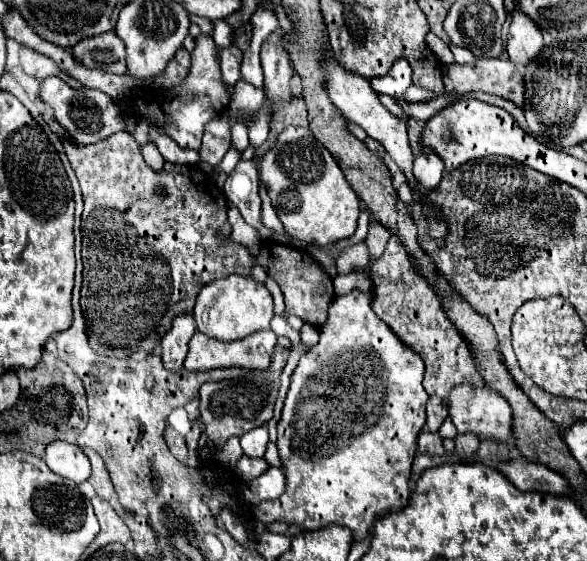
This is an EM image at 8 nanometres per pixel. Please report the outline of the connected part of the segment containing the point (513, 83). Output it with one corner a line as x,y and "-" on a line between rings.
480,58
464,66
448,66
444,74
444,94
468,94
482,90
498,94
516,106
524,106
524,76
508,58

